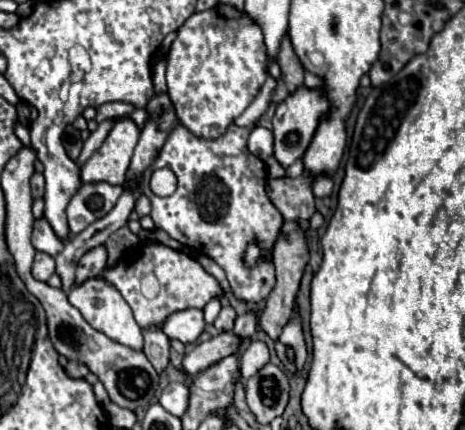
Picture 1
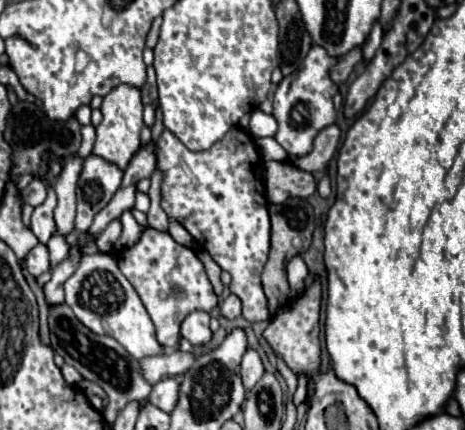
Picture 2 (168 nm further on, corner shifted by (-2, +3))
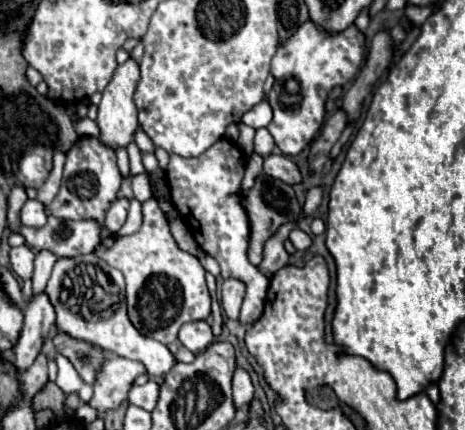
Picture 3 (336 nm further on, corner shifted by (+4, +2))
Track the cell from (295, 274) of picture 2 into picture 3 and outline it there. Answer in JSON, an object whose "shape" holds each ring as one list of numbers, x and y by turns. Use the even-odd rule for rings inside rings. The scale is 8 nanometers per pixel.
{"shape":[[293,228,293,230,291,230,289,240,291,240,291,244,295,246,295,250,307,250,307,248,311,246,311,238,309,238,303,230,299,230,299,228]]}

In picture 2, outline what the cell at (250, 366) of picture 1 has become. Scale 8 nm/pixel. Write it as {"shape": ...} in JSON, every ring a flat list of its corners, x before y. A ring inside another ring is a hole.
{"shape":[[249,349,249,351,243,355,241,375,243,375,243,387,245,387,247,391,249,391,251,387,255,387,255,383,263,377,263,363,261,363,257,351]]}

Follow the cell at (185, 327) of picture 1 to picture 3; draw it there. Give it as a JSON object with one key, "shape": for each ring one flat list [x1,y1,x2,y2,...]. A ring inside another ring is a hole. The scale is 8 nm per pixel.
{"shape":[[205,320,187,322,179,330,179,342,185,348,189,348,193,354,199,354,199,352,203,352,213,342,211,326]]}

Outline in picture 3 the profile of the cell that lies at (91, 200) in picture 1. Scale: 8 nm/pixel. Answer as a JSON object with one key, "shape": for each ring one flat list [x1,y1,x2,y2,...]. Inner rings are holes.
{"shape":[[83,136,67,152,67,162,63,168,63,182,57,198,53,200,49,212,61,220,85,220,95,218,103,222,107,208,117,198,117,190,123,178,117,168,117,158,111,148,105,148,97,138]]}

